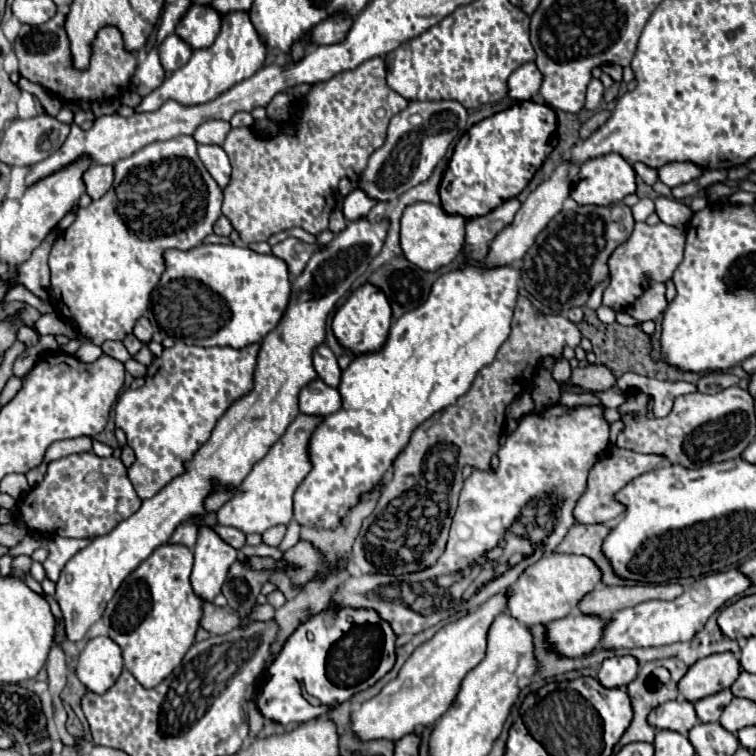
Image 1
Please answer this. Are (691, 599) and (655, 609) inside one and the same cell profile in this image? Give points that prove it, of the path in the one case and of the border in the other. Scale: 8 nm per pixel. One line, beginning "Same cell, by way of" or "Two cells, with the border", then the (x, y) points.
Same cell, by way of (671, 617)

